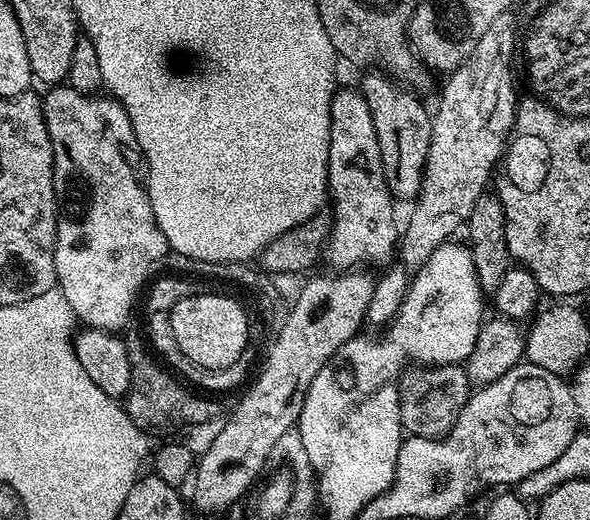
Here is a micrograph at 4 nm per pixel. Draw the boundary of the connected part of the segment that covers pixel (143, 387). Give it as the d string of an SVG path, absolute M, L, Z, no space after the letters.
M137 335L124 336L133 380L129 386L129 394L124 396L123 406L125 412L135 421L135 425L150 433L156 433L156 431L177 431L180 427L201 427L204 423L211 422L221 411L220 405L213 400L216 398L206 397L186 386L176 374L170 373L154 358L146 340L142 336L141 339Z

